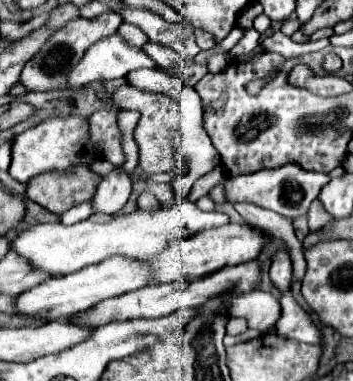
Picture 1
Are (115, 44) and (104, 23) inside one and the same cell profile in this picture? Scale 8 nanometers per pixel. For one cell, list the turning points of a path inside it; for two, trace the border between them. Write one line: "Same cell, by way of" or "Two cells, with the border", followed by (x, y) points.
Two cells, with the border (67, 88), (68, 75), (79, 64), (85, 52), (95, 42), (111, 36), (111, 34), (116, 34), (118, 31)

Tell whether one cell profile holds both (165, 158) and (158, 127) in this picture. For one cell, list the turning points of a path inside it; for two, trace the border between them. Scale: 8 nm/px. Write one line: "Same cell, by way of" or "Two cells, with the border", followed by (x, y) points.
Same cell, by way of (164, 143)

